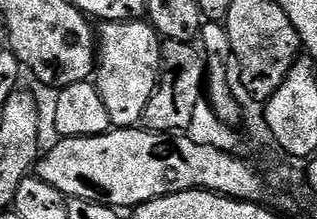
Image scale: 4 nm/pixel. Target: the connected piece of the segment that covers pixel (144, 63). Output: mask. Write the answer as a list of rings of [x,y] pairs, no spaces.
[[[144,20],[104,22],[98,30],[98,61],[94,85],[110,112],[116,128],[136,128],[143,123],[146,104],[160,81],[160,48],[162,39],[155,28]]]

